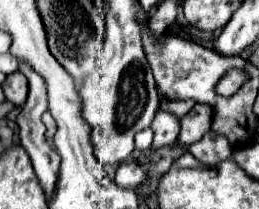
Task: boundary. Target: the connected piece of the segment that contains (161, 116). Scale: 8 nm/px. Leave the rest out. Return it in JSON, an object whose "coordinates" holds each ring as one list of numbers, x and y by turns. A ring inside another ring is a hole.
{"coordinates":[[158,112,150,128,154,130,154,142,151,144,154,150,172,144,178,136,178,120,174,120,174,116,166,116,166,112]]}

